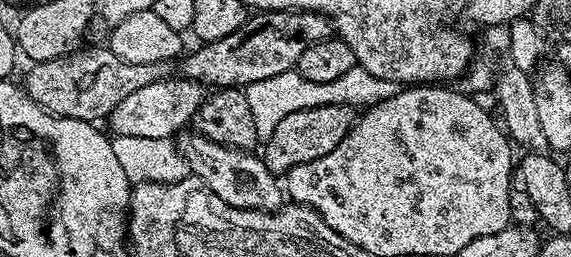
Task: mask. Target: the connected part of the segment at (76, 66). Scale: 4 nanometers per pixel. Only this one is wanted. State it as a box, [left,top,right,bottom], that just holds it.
[22,47,170,122]

